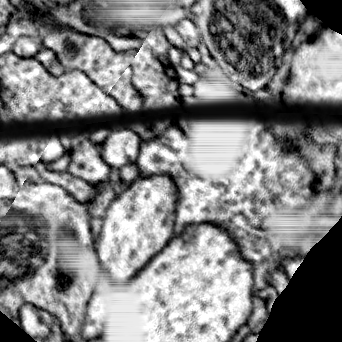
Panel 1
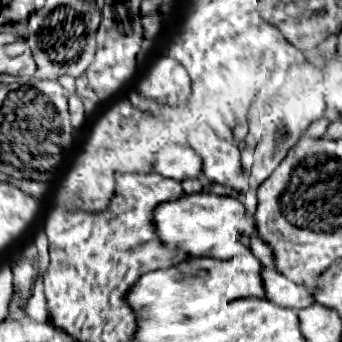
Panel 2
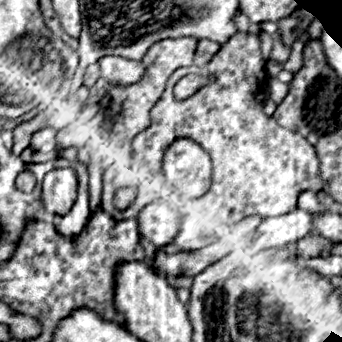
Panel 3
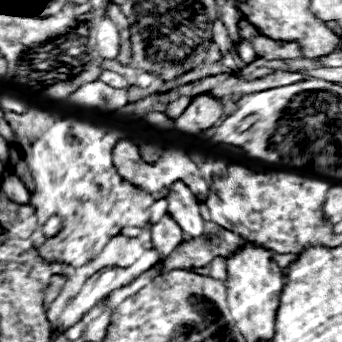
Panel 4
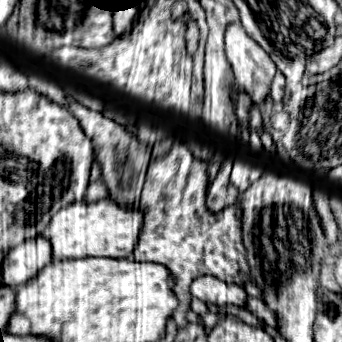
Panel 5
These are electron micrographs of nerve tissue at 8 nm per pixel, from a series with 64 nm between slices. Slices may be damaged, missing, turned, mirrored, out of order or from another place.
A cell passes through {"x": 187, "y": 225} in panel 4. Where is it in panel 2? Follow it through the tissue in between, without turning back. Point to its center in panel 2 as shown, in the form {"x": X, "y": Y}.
{"x": 176, "y": 162}

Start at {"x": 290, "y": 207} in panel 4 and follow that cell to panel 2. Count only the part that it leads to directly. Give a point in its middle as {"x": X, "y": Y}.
{"x": 93, "y": 261}

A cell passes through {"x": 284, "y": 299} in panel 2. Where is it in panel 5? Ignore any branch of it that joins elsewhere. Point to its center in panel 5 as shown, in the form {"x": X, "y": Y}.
{"x": 20, "y": 265}

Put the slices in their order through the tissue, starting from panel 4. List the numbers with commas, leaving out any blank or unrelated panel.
4, 5, 3, 1, 2

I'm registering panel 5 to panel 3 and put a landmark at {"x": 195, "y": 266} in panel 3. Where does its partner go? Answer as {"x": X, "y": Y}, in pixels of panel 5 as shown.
{"x": 102, "y": 143}

